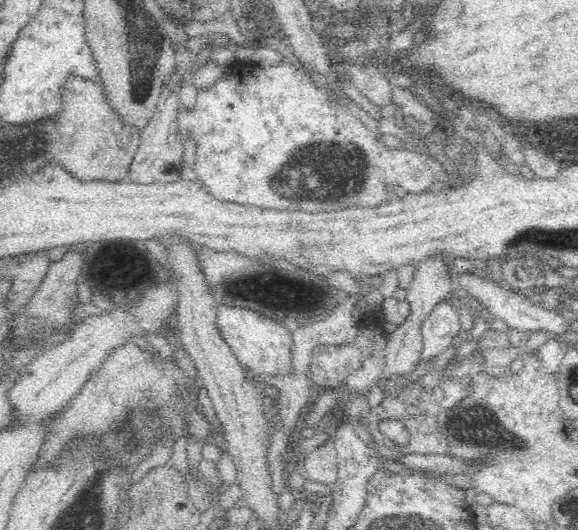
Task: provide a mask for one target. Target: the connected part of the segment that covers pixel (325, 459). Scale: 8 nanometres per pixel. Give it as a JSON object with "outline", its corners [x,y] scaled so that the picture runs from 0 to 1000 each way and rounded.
{"outline":[[[571,832],[533,853],[526,875],[524,894],[535,906],[574,917],[583,904],[583,853]]]}

